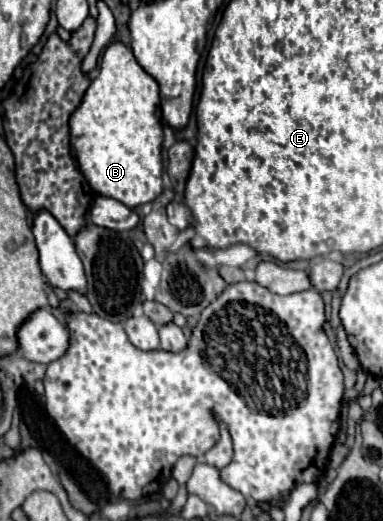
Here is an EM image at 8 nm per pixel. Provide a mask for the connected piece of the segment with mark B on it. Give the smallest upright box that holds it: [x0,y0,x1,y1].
[70,43,164,209]

